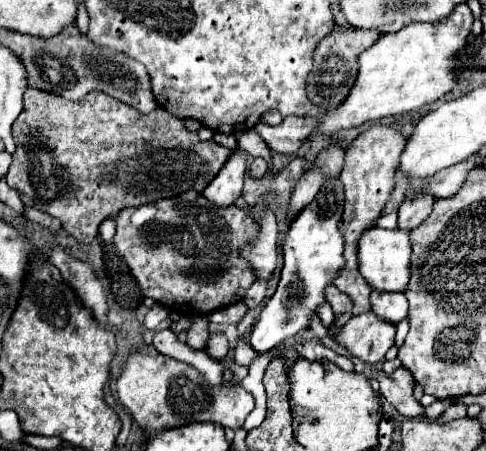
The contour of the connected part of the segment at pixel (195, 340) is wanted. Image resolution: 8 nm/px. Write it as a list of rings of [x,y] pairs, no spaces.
[[[192,318],[194,324],[186,332],[186,344],[194,350],[202,350],[208,342],[208,318]]]

